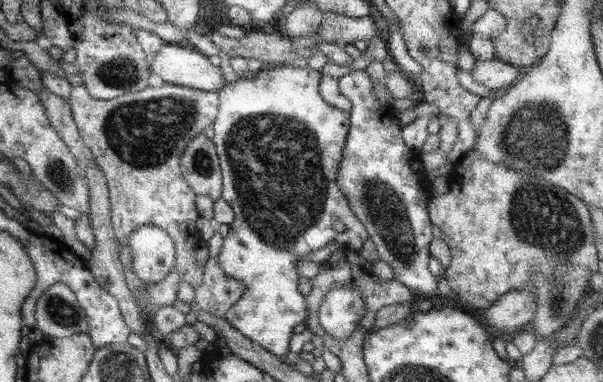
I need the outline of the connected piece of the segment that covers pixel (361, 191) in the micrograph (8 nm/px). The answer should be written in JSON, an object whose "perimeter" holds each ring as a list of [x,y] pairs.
{"perimeter":[[[364,69],[351,70],[339,77],[338,87],[342,95],[350,100],[350,127],[336,183],[346,195],[356,218],[364,225],[369,238],[375,243],[380,260],[386,261],[394,270],[394,280],[408,287],[417,301],[430,300],[432,295],[438,294],[438,280],[429,271],[429,247],[433,236],[427,206],[432,193],[431,174],[425,172],[421,158],[418,157],[419,152],[405,145],[396,112],[390,105],[380,103],[373,94],[372,79]]]}

